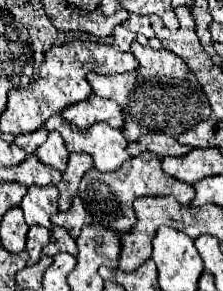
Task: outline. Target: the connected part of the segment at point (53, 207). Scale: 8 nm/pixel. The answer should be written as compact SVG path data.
M55 185L29 187L21 203L27 225L41 225L51 229L53 225L49 219L53 213L57 213L57 197L59 197L59 191Z

